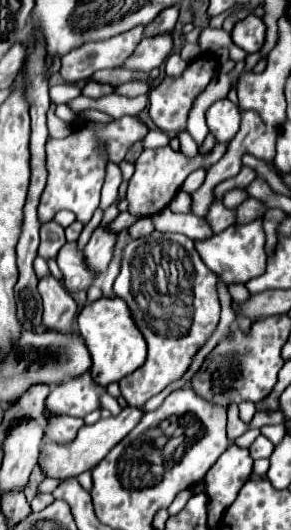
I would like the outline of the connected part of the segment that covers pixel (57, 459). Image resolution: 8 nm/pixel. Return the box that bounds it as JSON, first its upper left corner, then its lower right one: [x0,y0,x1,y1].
[39,406,141,480]

